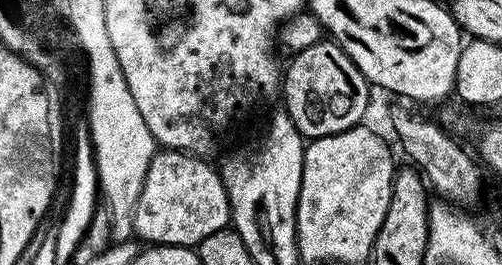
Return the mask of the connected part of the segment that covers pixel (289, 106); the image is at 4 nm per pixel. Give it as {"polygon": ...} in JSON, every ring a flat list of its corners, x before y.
{"polygon":[[321,40,302,53,291,59,292,63,286,66,282,74,282,99,284,98,283,109,294,120,298,132,303,134,305,139,325,138,341,134,347,130,353,130,355,126,365,121,364,113,368,110,368,90,370,84,362,76,362,72,346,56,341,46,337,46,331,40]]}

